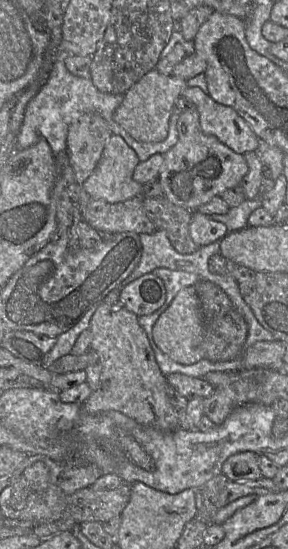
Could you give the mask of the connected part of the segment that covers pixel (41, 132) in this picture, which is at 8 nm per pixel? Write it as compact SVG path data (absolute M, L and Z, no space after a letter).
M60 52L58 59L53 63L47 80L40 91L26 106L24 119L16 138L16 150L23 150L33 146L40 139L45 139L54 155L66 151L66 138L69 125L85 113L99 113L108 123L115 135L121 136L124 141L136 152L140 161L145 161L156 153L165 154L178 141L177 121L182 111L176 107L169 119L167 137L160 142L140 142L130 136L114 120L114 112L122 103L124 94L104 93L98 90L90 78L77 77L71 74L64 64L66 54Z

